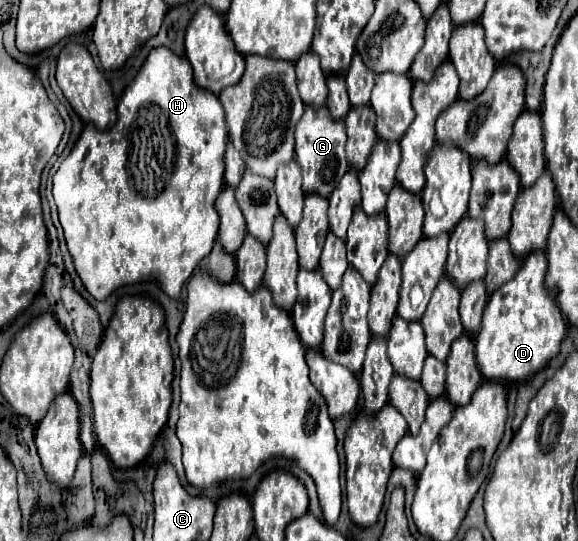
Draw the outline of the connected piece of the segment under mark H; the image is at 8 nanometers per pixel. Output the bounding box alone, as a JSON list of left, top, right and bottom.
[53,46,229,300]

